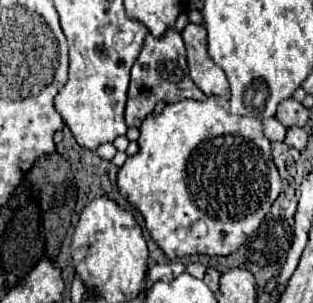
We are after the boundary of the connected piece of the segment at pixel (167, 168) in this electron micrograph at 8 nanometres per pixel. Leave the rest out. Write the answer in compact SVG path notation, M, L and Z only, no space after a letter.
M207 97L205 101L195 101L195 99L183 99L177 103L169 103L163 107L161 113L151 113L145 117L143 125L141 125L141 137L139 137L139 151L131 157L127 157L125 165L119 169L117 175L117 187L119 191L143 213L145 217L145 225L153 237L153 241L165 251L165 255L169 259L175 257L185 257L185 255L229 255L233 253L239 245L243 245L243 241L259 227L259 223L265 219L271 203L277 199L279 191L281 191L281 177L277 173L277 167L271 159L271 141L267 141L267 137L261 131L261 121L259 119L251 119L251 117L243 117L243 115L233 115L229 113L229 101L221 99L221 97Z

